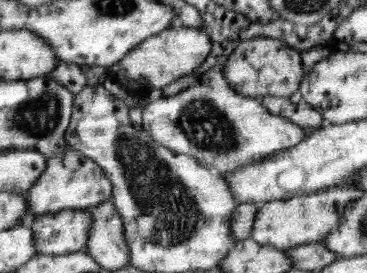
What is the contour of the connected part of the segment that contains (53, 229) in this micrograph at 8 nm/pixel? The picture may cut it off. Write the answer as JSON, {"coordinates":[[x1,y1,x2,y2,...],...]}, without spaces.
{"coordinates":[[65,209,59,213,41,214,32,229,36,234,36,251,45,256,59,256,84,251,92,234,93,216,90,210]]}

